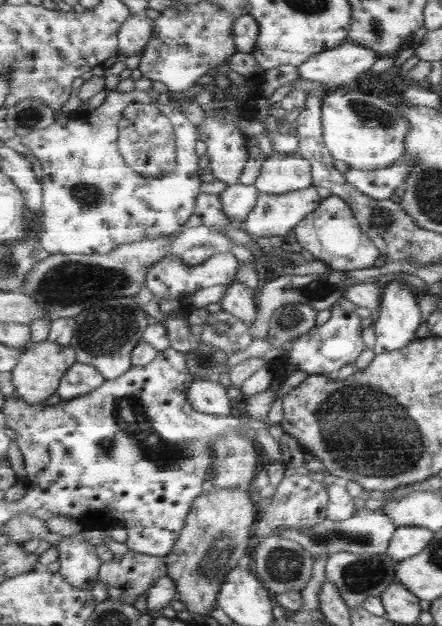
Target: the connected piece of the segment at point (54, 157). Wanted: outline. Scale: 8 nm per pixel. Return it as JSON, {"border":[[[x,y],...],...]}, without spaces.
{"border":[[[147,90],[109,91],[104,102],[87,112],[84,119],[53,122],[47,129],[17,137],[39,159],[42,168],[44,203],[39,247],[49,255],[106,255],[124,244],[159,240],[180,231],[194,215],[203,179],[199,178],[201,158],[195,147],[198,127],[174,105],[164,105],[163,113],[173,121],[177,136],[177,163],[163,177],[143,177],[127,167],[119,153],[119,122],[131,104],[152,103]]]}

